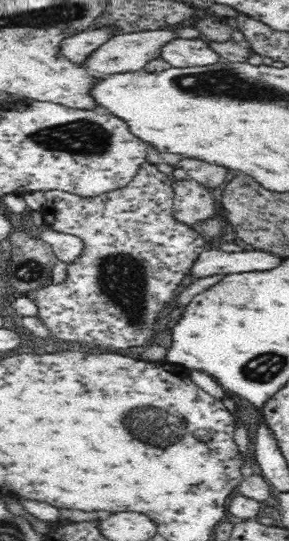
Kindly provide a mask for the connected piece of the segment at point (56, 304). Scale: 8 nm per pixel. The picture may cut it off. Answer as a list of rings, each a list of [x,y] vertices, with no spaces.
[[[148,161],[147,164],[140,168],[137,176],[125,188],[119,188],[119,190],[107,192],[107,194],[95,196],[95,198],[81,198],[80,196],[61,191],[47,191],[44,193],[46,202],[40,210],[44,218],[44,226],[57,232],[76,236],[82,242],[82,251],[71,261],[71,264],[68,264],[65,280],[59,282],[59,284],[50,283],[37,290],[33,297],[30,296],[33,304],[37,307],[38,313],[36,316],[42,322],[44,330],[50,331],[57,338],[67,340],[67,342],[87,342],[87,344],[105,346],[109,349],[127,350],[135,346],[142,347],[150,344],[151,338],[155,337],[155,326],[163,318],[159,314],[165,314],[167,304],[172,306],[182,288],[188,284],[188,281],[192,278],[196,260],[205,250],[205,244],[207,244],[207,239],[197,227],[187,225],[177,219],[176,213],[173,212],[174,190],[170,180],[171,176],[158,171],[156,165]]]

